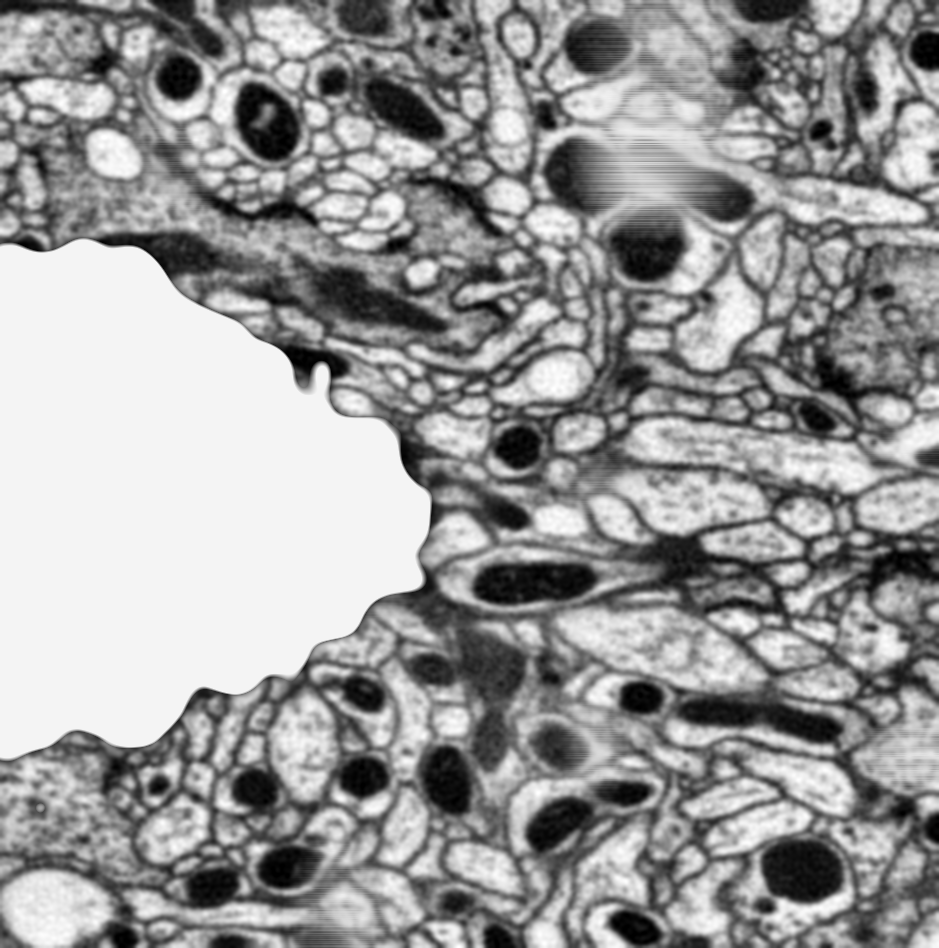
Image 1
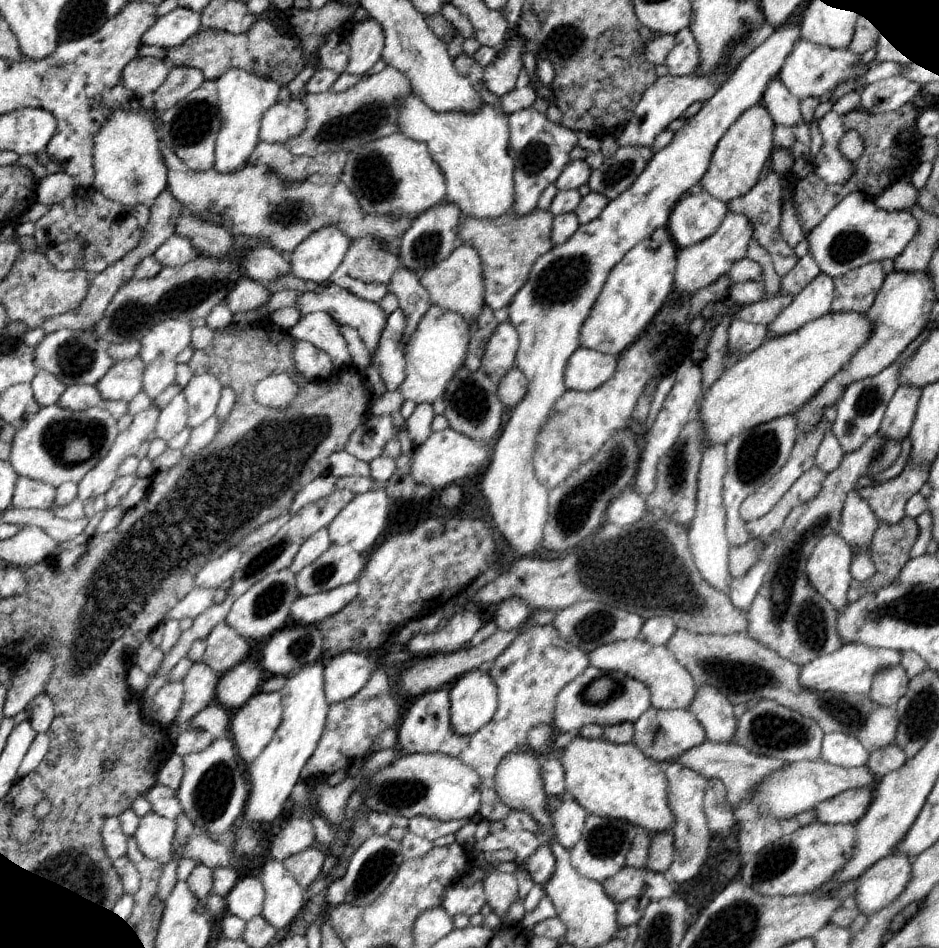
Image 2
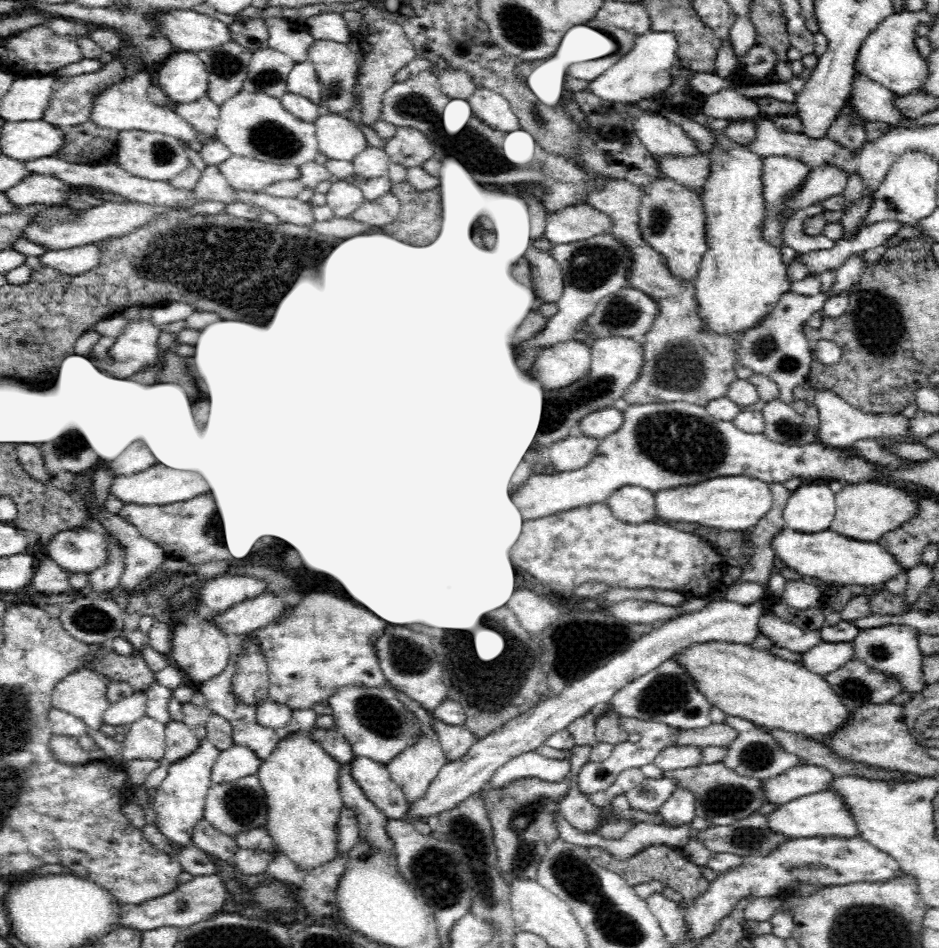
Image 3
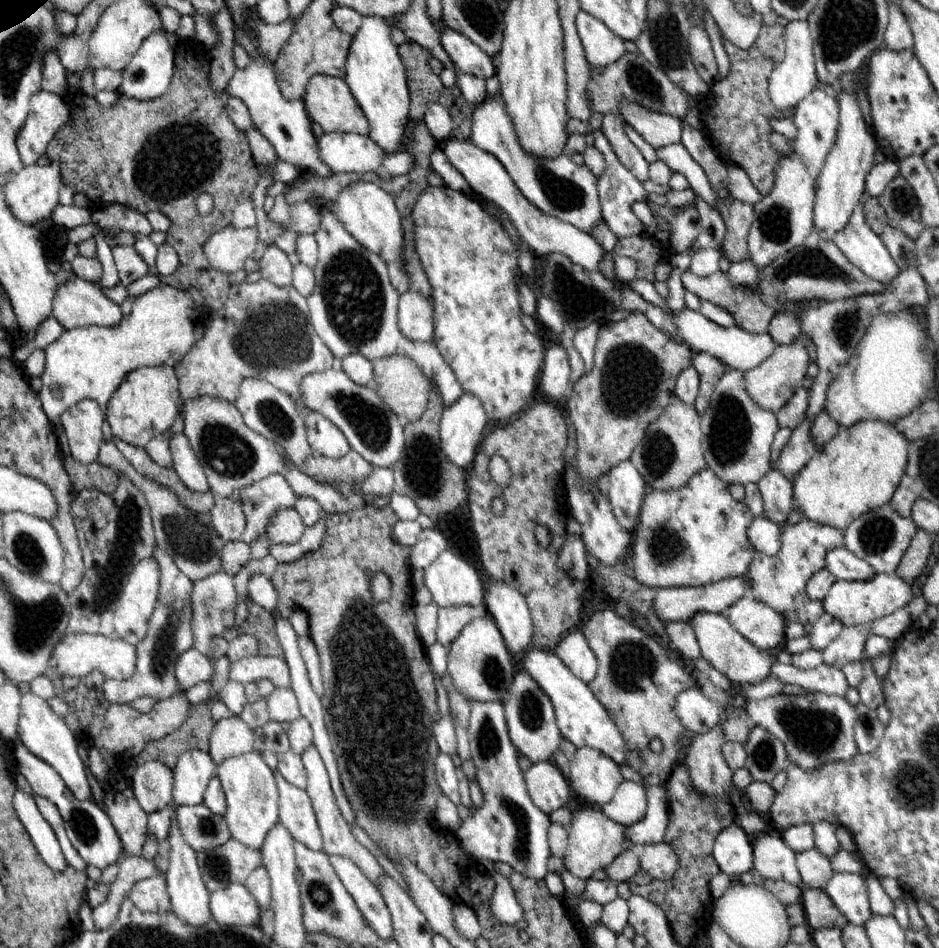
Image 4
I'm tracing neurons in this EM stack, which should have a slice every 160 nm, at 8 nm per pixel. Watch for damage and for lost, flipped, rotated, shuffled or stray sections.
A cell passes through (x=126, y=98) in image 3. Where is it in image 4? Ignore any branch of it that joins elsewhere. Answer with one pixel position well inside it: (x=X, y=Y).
(x=279, y=859)

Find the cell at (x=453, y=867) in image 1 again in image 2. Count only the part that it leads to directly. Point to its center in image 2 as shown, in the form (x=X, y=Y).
(x=851, y=668)

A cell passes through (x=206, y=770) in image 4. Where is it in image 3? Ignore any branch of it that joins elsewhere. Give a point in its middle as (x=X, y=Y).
(x=303, y=80)

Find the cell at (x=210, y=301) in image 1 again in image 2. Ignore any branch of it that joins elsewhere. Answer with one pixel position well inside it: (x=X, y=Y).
(x=215, y=574)

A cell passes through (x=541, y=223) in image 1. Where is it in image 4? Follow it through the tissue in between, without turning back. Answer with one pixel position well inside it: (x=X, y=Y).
(x=186, y=463)

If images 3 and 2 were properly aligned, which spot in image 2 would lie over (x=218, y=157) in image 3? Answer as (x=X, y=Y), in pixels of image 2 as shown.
(x=65, y=497)

